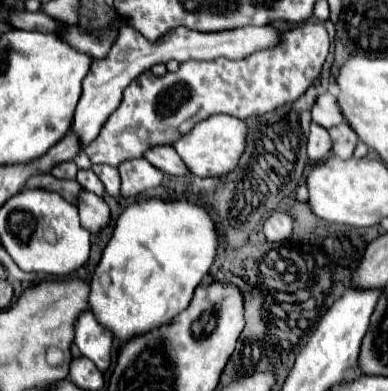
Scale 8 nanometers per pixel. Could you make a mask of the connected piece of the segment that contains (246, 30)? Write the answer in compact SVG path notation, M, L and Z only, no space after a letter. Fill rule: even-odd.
M123 25L119 29L119 39L111 47L109 55L105 59L95 59L91 63L91 69L83 81L83 95L77 103L71 133L77 135L79 139L79 149L85 149L101 131L105 125L105 119L117 109L117 103L121 101L123 89L143 71L151 69L155 63L167 63L169 59L177 59L179 63L189 61L189 59L203 59L203 61L213 61L217 57L225 59L245 59L251 53L267 47L275 47L281 43L281 29L273 25L263 25L263 27L239 27L239 29L227 29L227 31L217 31L217 33L201 33L193 31L187 27L175 27L173 31L165 33L161 39L155 43L147 41L139 31L135 31L131 25Z

